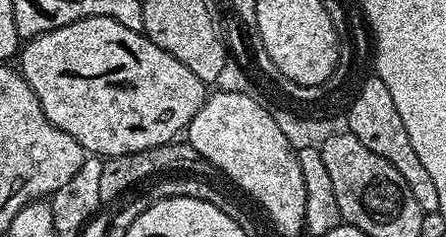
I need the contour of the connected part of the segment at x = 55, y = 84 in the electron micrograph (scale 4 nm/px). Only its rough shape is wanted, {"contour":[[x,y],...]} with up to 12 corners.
{"contour":[[113,17],[26,40],[17,70],[95,157],[186,132],[209,94]]}

